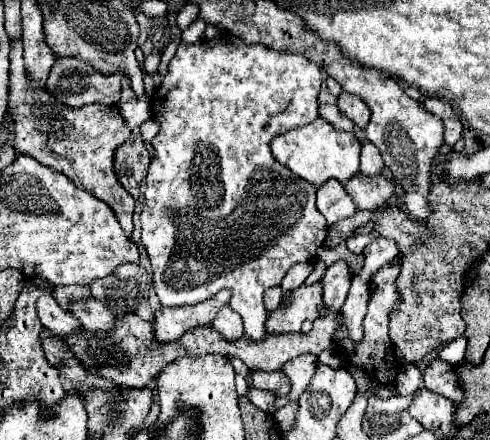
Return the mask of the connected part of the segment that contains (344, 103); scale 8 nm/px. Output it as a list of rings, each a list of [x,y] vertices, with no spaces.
[[[341,92],[341,94],[337,96],[337,106],[339,106],[339,110],[341,110],[349,120],[353,120],[359,128],[365,128],[365,126],[367,126],[367,122],[369,122],[369,108],[367,108],[367,104],[365,104],[361,98],[351,96],[351,94],[347,94],[347,92]]]

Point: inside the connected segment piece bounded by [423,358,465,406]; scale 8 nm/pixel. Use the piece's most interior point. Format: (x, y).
(440, 377)

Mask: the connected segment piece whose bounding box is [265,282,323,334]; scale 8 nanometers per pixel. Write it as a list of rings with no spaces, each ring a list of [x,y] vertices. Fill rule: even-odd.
[[[321,282],[311,286],[299,286],[297,290],[289,292],[289,304],[285,308],[277,308],[265,322],[267,334],[287,334],[299,332],[305,320],[319,318],[319,308],[323,304],[323,286]]]

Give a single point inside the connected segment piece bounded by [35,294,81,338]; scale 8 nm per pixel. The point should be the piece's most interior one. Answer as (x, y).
(61, 323)

